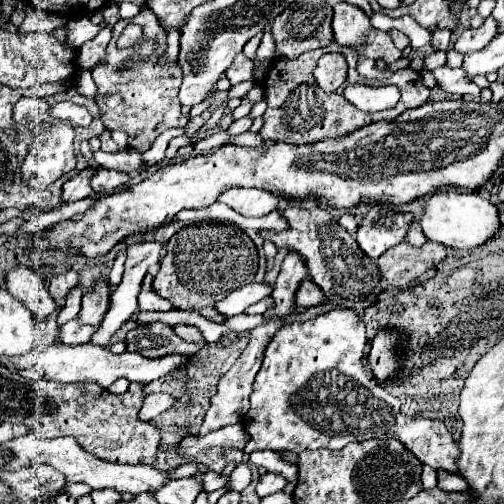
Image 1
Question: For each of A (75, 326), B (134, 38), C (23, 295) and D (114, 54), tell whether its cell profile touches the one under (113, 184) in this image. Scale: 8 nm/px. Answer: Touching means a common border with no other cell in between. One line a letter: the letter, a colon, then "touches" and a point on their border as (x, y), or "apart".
A: apart
B: apart
C: apart
D: apart

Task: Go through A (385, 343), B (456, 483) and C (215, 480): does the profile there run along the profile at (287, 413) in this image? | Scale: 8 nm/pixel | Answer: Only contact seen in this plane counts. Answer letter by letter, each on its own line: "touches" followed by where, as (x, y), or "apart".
A: touches (368, 368)
B: touches (448, 471)
C: apart

